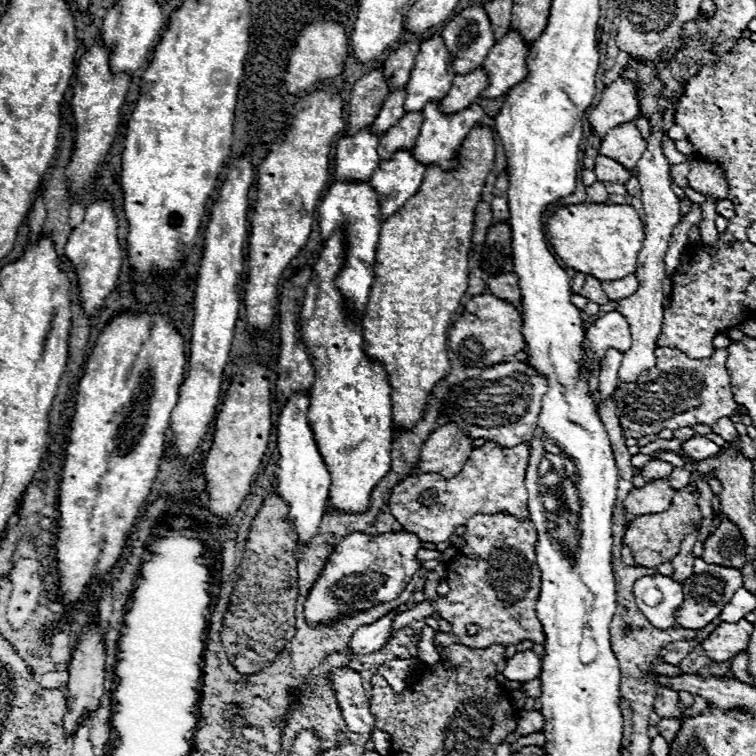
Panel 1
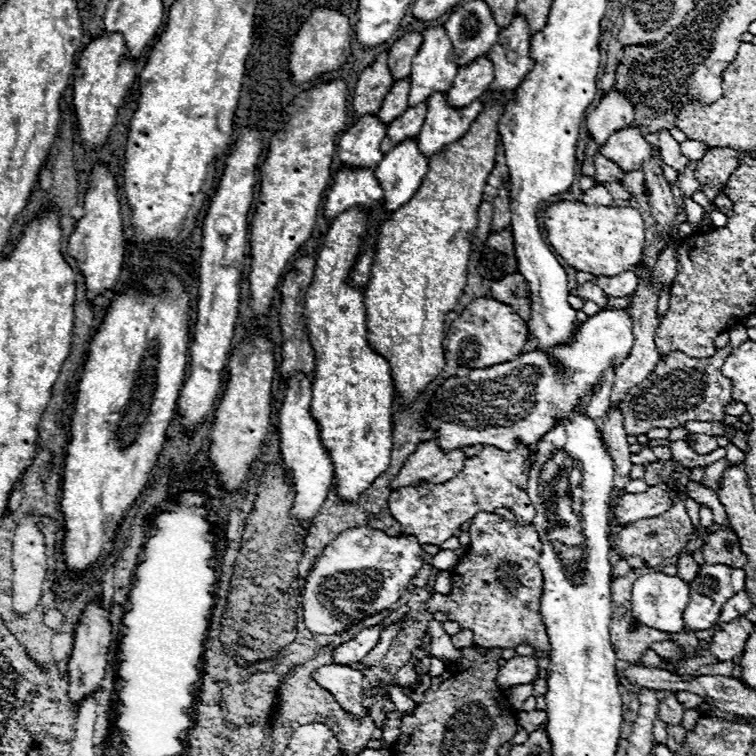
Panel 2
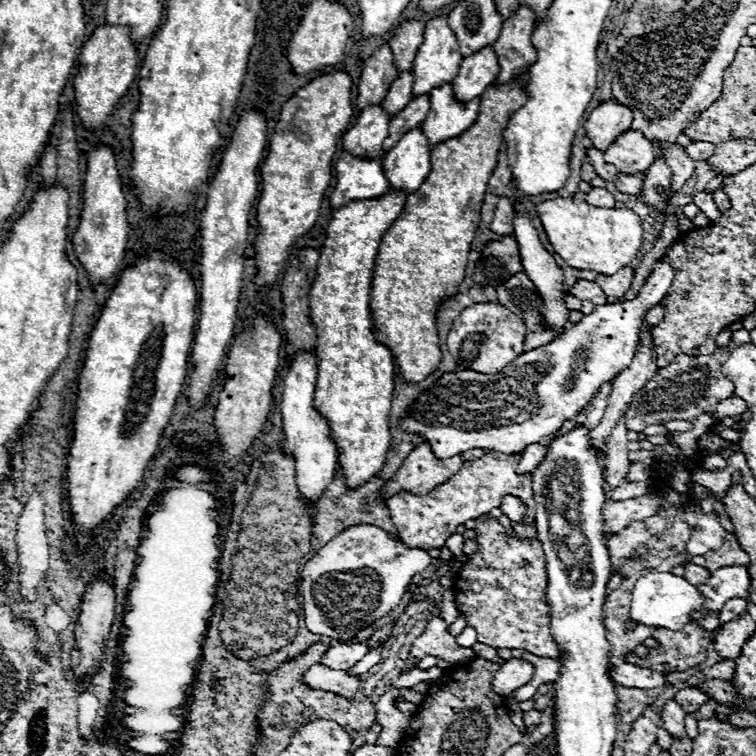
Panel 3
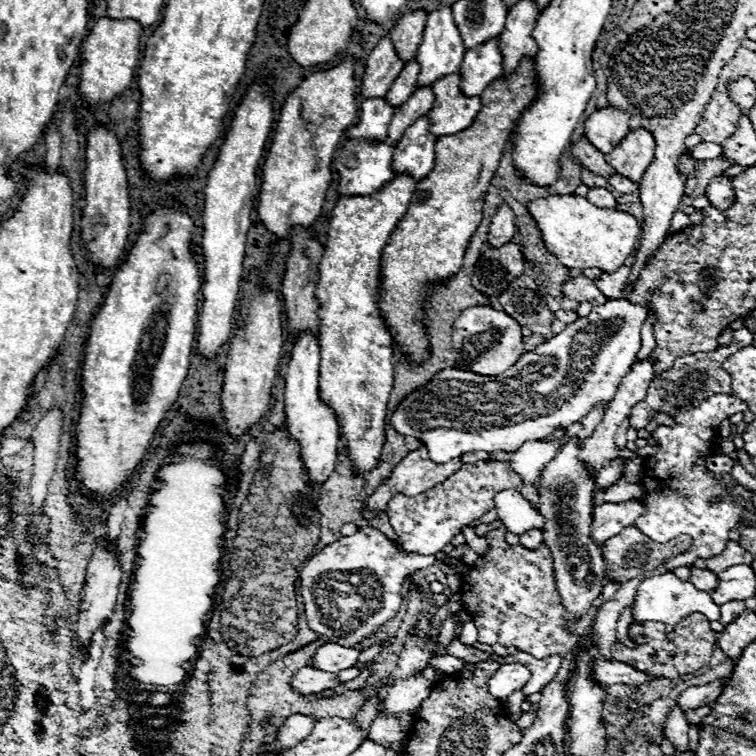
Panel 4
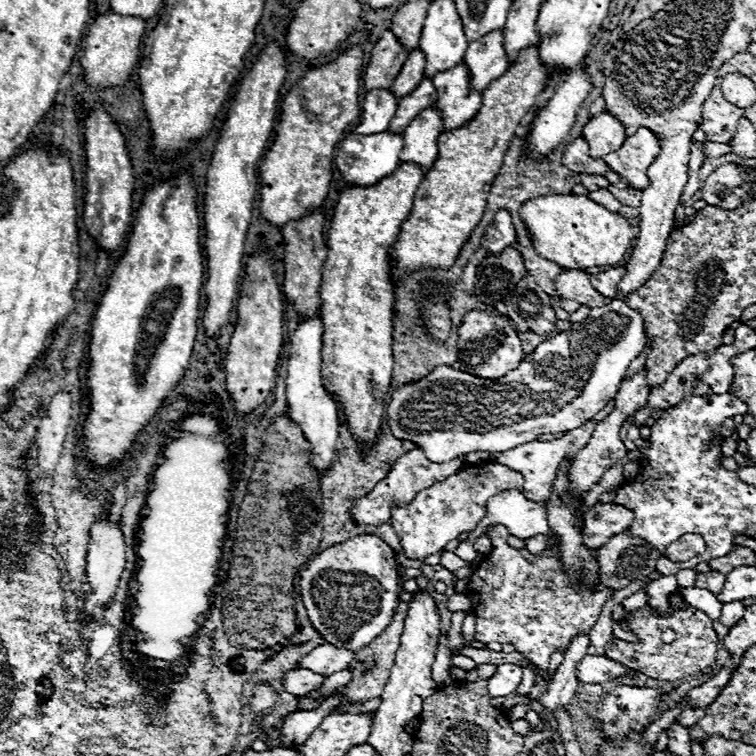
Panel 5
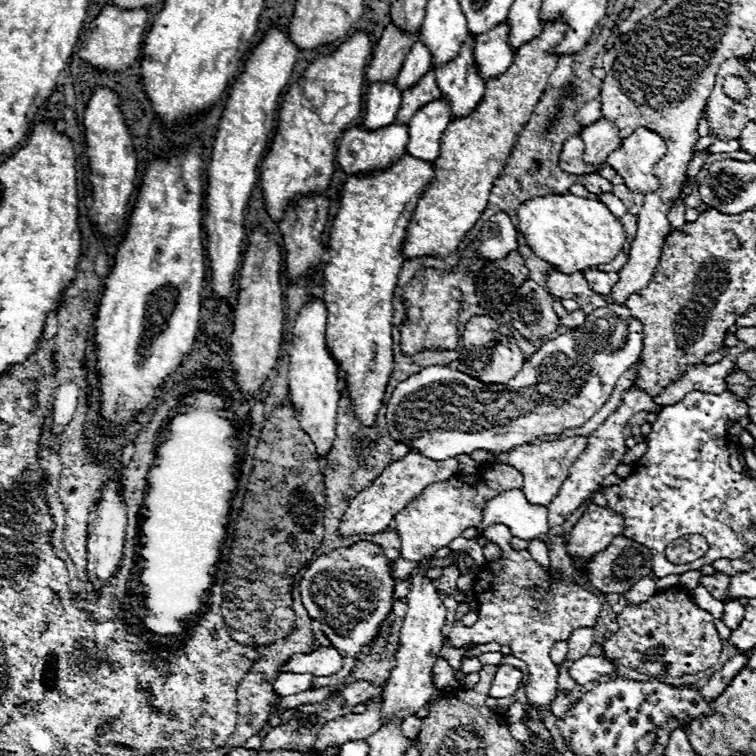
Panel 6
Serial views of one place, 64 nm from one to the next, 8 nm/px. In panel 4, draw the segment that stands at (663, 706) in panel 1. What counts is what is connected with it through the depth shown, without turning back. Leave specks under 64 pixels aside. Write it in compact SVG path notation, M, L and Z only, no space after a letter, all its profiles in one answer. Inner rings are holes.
M678 706L670 708L664 724L664 734L676 748L688 750L688 722Z

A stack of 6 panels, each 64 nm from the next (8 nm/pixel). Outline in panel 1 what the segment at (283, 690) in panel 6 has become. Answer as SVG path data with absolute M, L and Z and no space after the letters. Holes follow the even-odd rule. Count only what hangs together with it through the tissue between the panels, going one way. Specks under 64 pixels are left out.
M336 670L332 674L332 682L346 726L356 734L372 734L376 730L374 714L370 712L370 700L362 688L360 674L350 670Z

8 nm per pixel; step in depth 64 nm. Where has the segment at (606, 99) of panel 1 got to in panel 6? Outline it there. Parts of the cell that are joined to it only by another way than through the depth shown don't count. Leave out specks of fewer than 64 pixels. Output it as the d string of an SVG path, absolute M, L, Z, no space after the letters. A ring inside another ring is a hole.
M598 118L594 124L586 126L580 132L580 138L584 140L586 146L584 160L590 164L604 164L606 156L616 148L620 148L622 142L618 128L606 118Z

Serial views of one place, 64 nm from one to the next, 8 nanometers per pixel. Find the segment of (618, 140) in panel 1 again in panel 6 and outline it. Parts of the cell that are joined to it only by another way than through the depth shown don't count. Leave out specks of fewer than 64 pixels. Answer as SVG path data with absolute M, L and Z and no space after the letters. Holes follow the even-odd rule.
M638 128L632 136L628 136L618 150L614 150L606 164L616 168L616 172L624 178L624 184L632 188L632 192L652 192L656 190L654 164L666 154L664 140L648 130Z

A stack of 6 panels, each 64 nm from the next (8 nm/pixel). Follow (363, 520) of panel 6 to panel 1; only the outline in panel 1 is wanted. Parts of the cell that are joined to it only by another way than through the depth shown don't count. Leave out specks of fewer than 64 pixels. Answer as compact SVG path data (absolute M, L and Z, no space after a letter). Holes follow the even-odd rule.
M454 424L440 426L422 446L418 472L442 472L444 476L458 474L474 448L472 444L474 440L462 434Z

